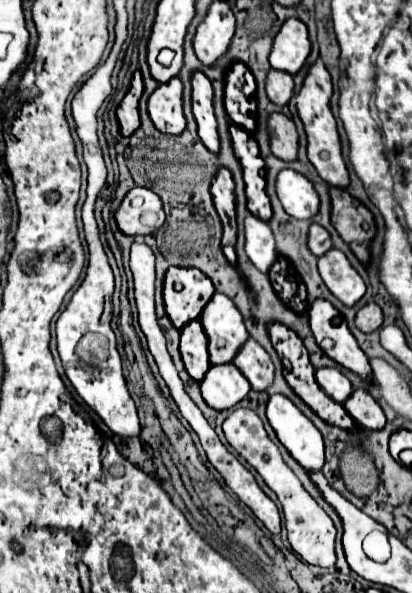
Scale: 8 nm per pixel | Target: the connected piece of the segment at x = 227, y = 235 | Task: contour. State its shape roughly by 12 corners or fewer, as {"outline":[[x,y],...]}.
{"outline":[[221,167],[211,185],[213,203],[223,221],[221,249],[237,265],[235,181]]}

